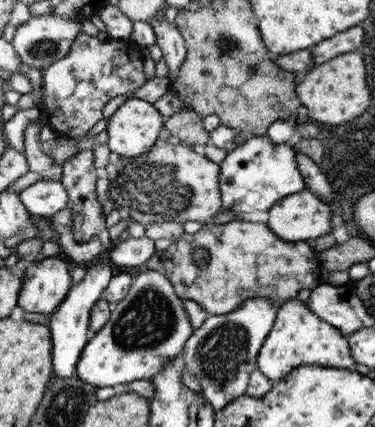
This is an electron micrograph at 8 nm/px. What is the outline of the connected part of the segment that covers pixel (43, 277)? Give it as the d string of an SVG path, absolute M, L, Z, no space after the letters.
M62 256L33 260L21 277L17 305L27 313L53 313L71 287L70 267Z

